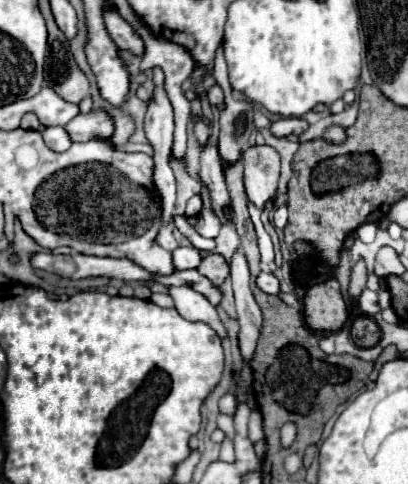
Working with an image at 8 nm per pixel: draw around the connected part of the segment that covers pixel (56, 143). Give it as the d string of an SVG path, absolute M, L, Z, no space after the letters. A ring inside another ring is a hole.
M61 126L45 128L43 140L45 140L47 148L51 148L53 152L65 152L71 146L71 138L67 138L67 132Z

